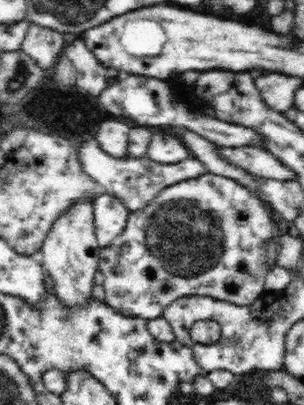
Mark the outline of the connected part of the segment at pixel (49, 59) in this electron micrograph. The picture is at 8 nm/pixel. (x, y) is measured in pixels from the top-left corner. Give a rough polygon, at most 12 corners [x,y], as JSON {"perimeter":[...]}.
{"perimeter":[[29,23],[21,45],[42,69],[66,46],[62,33]]}

